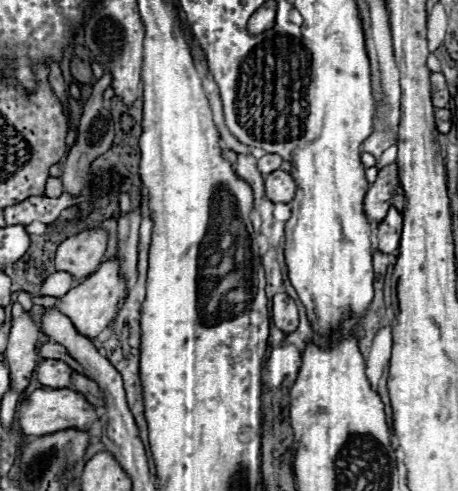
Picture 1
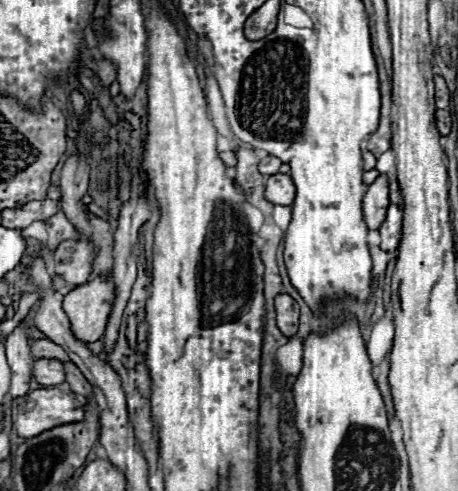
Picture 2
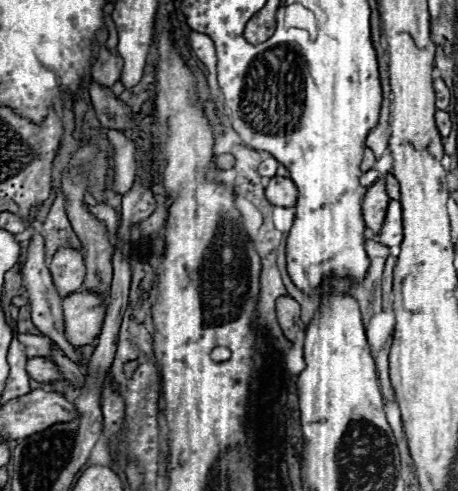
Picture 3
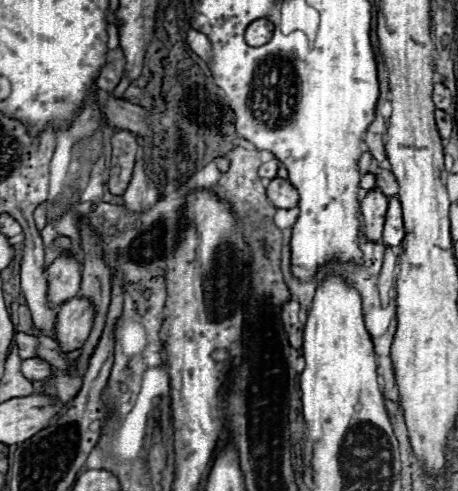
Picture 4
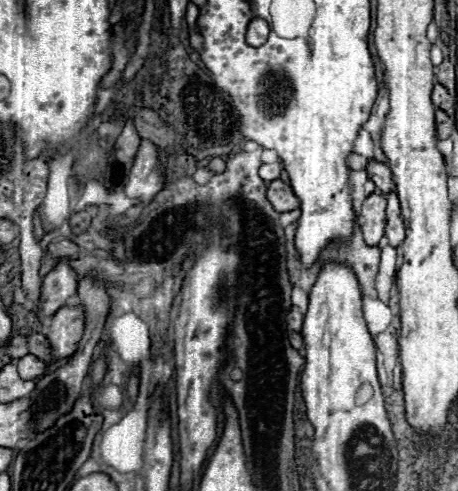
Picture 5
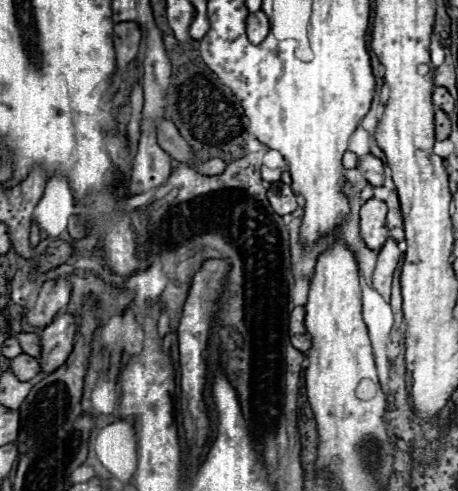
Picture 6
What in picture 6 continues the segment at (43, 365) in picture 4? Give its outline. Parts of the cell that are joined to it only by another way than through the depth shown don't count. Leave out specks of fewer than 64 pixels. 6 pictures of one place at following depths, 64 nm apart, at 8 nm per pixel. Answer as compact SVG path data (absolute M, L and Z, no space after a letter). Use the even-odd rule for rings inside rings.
M20 354L10 360L10 370L18 380L28 382L30 378L34 378L40 372L40 366L38 366L36 358L32 358L28 354Z

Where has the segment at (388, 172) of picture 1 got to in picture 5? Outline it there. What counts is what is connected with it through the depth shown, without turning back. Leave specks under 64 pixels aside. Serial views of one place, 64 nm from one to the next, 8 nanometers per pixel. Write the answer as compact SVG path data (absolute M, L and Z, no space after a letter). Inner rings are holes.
M376 194L368 196L360 208L360 218L364 220L362 234L366 244L378 246L386 232L386 198Z

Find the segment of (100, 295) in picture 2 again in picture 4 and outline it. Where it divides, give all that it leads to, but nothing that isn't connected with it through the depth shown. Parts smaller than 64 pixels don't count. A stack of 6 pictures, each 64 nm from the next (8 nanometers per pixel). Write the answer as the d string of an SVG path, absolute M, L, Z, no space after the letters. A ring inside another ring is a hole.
M72 298L64 302L56 316L54 340L62 352L72 352L82 348L82 342L88 338L94 320L94 306L86 298Z

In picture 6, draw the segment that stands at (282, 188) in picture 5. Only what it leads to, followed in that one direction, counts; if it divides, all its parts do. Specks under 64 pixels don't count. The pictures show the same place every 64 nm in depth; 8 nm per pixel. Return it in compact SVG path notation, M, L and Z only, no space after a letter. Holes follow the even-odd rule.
M272 182L270 190L268 190L268 200L270 200L274 212L280 216L286 216L296 210L296 194L292 192L292 188L288 184Z

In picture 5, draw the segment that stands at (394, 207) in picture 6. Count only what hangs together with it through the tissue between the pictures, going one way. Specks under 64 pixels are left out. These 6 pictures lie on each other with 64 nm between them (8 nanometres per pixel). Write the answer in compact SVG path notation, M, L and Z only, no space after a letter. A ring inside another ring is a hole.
M390 192L386 196L388 200L388 224L386 224L386 238L390 240L392 246L398 246L400 242L404 242L404 222L400 216L400 204L398 204L398 196L394 192Z

